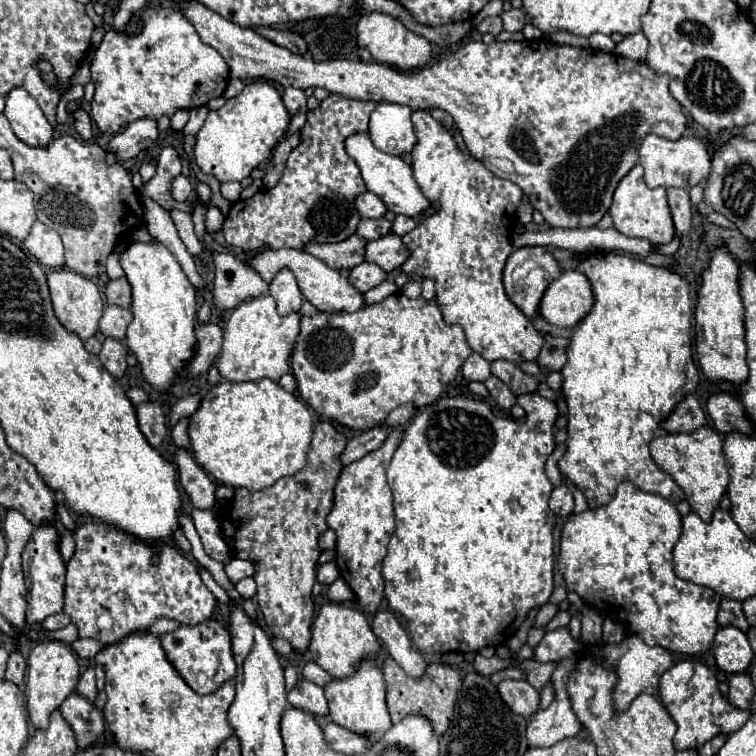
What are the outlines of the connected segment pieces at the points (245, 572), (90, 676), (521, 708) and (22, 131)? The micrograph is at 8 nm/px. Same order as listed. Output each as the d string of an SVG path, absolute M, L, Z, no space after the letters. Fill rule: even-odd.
M231 558L231 560L225 564L225 574L229 576L229 580L231 580L233 584L237 584L239 580L255 574L255 562L253 562L253 560Z
M89 668L89 670L81 676L79 686L75 688L75 692L81 694L83 698L91 700L91 702L95 700L95 696L97 696L97 688L95 688L95 672L93 672L93 668Z
M503 680L497 684L497 690L515 714L529 718L539 708L539 692L527 680Z
M13 88L5 94L3 114L11 122L13 132L29 146L47 146L53 138L53 128L41 112L37 100L25 88Z

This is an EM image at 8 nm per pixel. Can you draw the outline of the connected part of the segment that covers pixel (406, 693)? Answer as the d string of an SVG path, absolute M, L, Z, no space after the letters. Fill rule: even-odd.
M387 658L383 662L383 676L387 682L387 706L389 706L391 720L395 724L401 722L409 714L419 714L431 722L433 732L437 736L441 736L449 728L457 692L461 688L461 676L453 668L443 666L443 664L429 664L423 678L411 678L397 666L393 658Z

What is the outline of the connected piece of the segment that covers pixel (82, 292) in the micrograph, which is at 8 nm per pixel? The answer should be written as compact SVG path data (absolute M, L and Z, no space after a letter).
M59 268L59 270L49 270L47 272L47 284L49 284L49 292L51 292L51 302L53 302L53 310L55 316L59 318L59 322L69 330L75 332L81 340L87 340L91 336L95 336L97 332L97 324L103 312L103 302L101 302L101 294L97 284L93 284L89 278Z

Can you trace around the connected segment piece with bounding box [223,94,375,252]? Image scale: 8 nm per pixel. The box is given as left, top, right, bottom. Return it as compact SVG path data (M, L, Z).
M331 94L325 98L319 108L307 112L307 122L301 128L301 142L297 148L291 150L285 172L275 188L269 190L259 190L255 196L249 200L237 200L223 224L223 236L227 244L237 246L245 252L255 252L261 248L297 248L301 250L305 242L341 242L349 234L355 234L355 228L361 220L355 208L355 196L365 192L365 184L361 178L361 172L357 164L347 156L345 152L345 138L353 134L355 130L367 130L369 114L373 112L373 102L363 102L363 100L349 100L341 98L337 94Z

